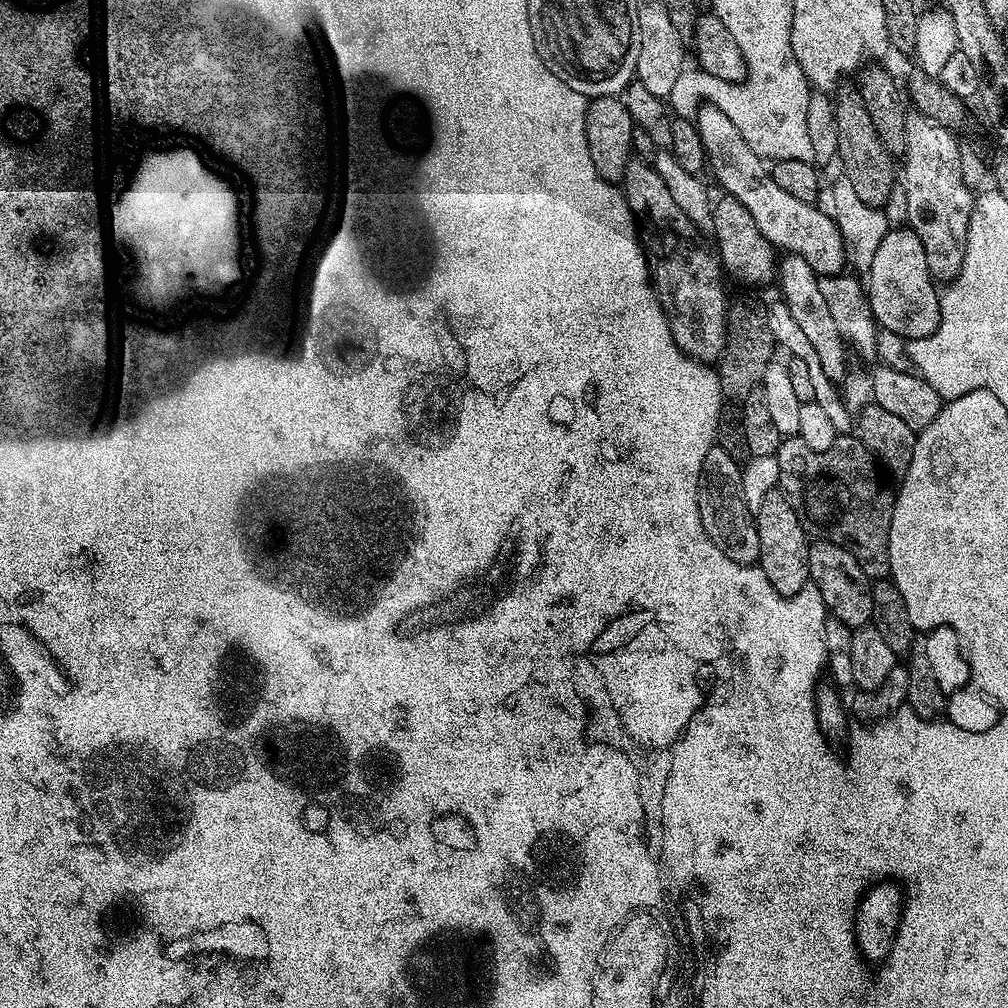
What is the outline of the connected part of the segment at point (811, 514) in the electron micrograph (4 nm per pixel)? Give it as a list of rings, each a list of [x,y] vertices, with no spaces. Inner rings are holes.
[[[855,434],[837,435],[834,446],[821,452],[810,450],[795,435],[781,439],[775,458],[779,491],[798,509],[805,525],[813,533],[816,531],[817,537],[850,550],[869,581],[889,579],[888,535],[894,496],[880,481],[881,469],[872,451]]]

